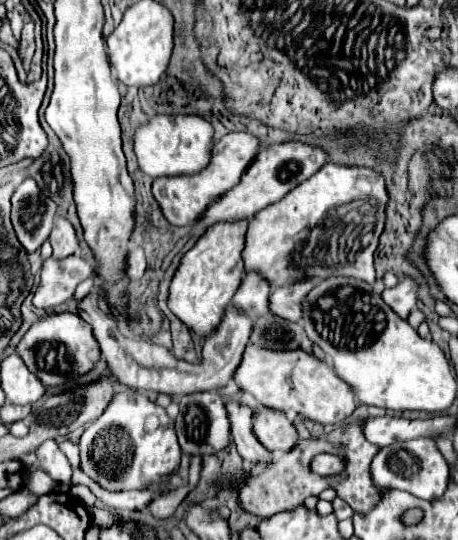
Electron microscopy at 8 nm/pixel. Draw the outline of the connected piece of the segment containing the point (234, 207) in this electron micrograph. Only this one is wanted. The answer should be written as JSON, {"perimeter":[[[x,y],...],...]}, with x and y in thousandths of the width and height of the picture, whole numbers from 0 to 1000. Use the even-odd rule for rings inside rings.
{"perimeter":[[[616,265],[563,280],[555,298],[528,320],[524,339],[493,354],[493,361],[467,369],[467,376],[459,376],[459,383],[441,394],[441,406],[432,406],[432,417],[450,424],[459,413],[480,413],[485,406],[546,406],[581,380],[611,372],[646,343],[677,331],[677,324],[686,324],[712,302],[712,294],[716,291],[707,280],[664,265]]]}

